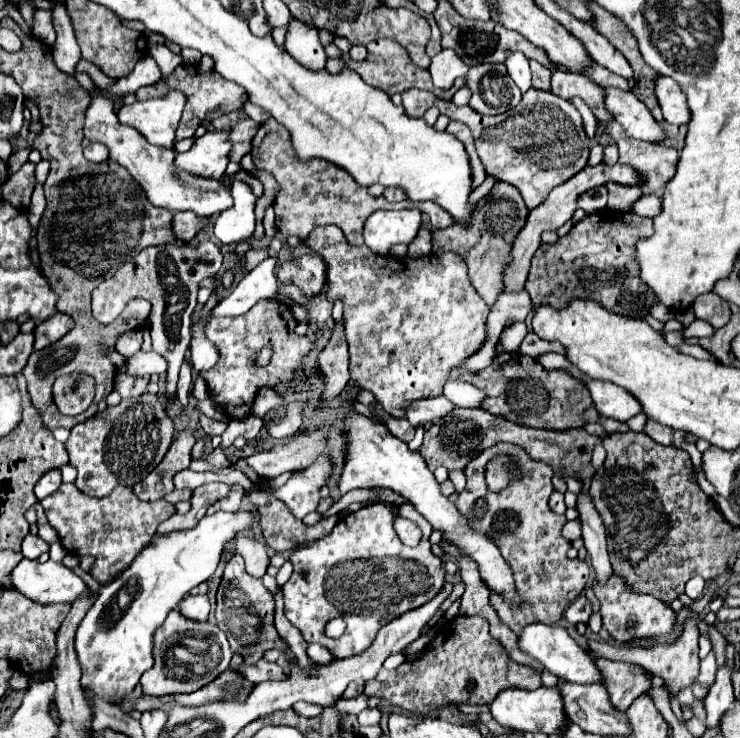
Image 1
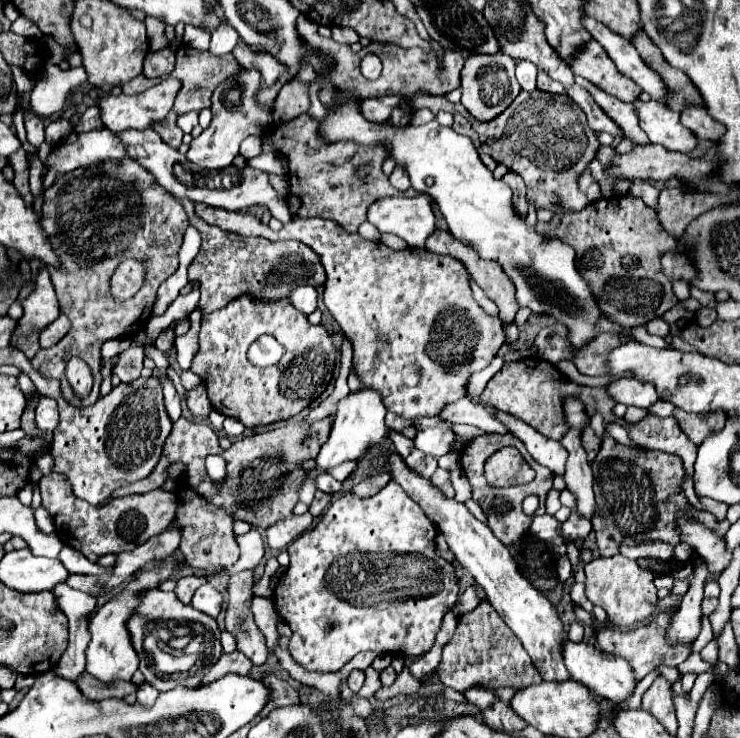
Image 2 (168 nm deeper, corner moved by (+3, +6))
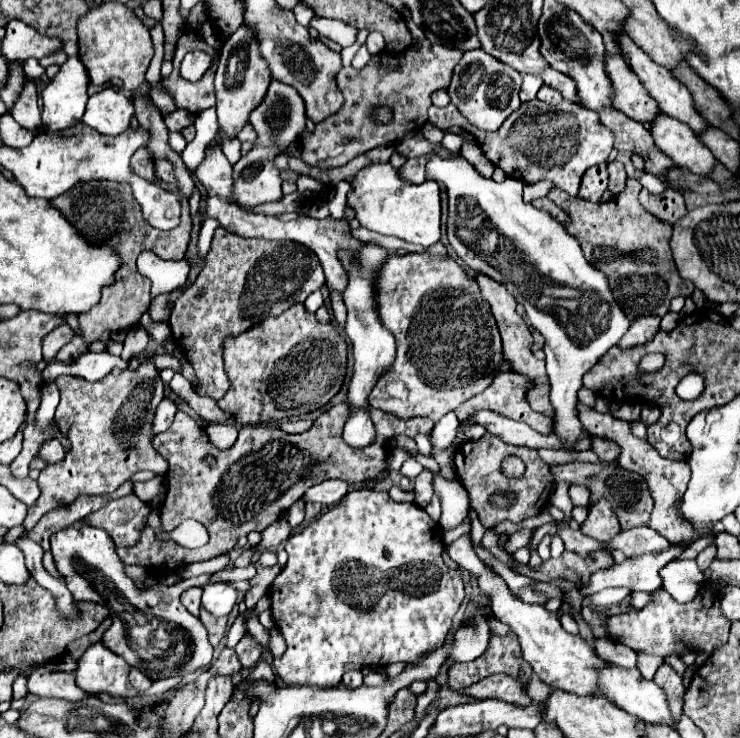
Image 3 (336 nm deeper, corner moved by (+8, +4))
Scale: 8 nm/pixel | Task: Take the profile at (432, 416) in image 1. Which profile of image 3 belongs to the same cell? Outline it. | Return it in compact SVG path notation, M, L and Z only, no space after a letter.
M476 412L470 418L476 420L476 424L484 426L494 436L498 436L500 440L504 440L506 444L526 446L526 448L534 448L534 450L538 450L538 448L562 448L560 440L554 434L548 434L548 436L540 434L540 432L532 430L528 424L510 420L506 416L496 414L496 412Z

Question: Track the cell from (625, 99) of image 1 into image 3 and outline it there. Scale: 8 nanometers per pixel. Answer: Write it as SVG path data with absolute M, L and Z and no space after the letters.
M656 114L650 122L650 134L654 144L678 166L708 176L714 168L716 158L712 152L698 140L686 124L678 122L668 114Z

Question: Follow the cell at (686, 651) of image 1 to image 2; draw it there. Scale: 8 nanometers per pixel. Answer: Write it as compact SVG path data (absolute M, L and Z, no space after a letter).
M699 564L695 574L689 582L687 594L681 598L681 606L673 618L673 626L669 628L669 640L695 640L701 630L701 600L703 600L703 586L709 578L707 566Z

